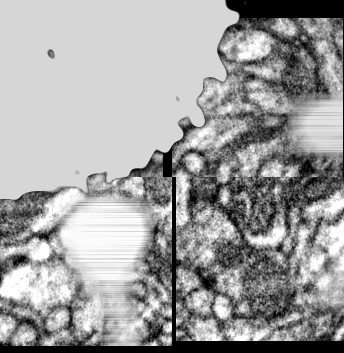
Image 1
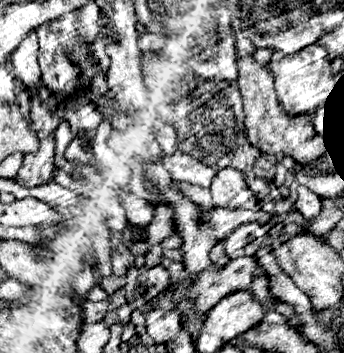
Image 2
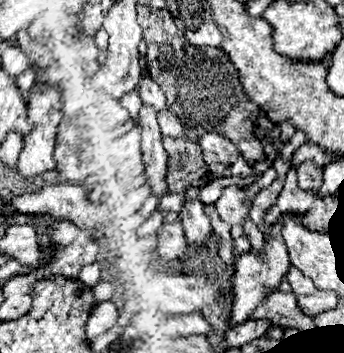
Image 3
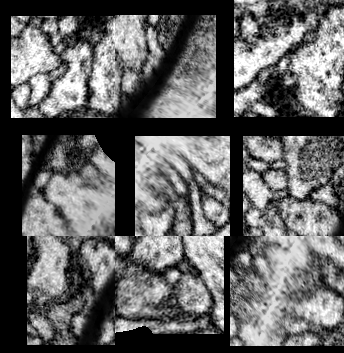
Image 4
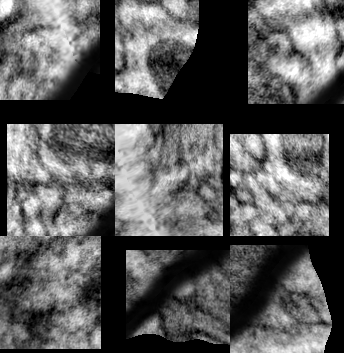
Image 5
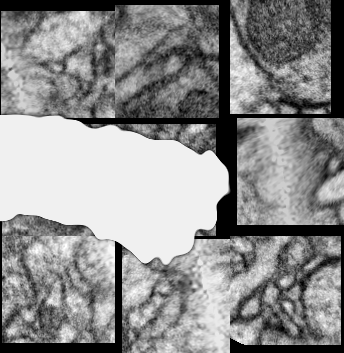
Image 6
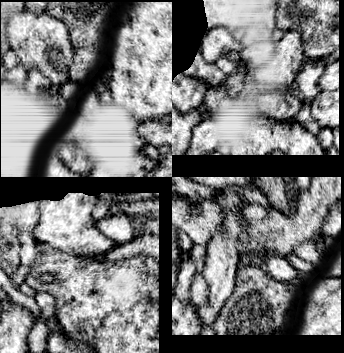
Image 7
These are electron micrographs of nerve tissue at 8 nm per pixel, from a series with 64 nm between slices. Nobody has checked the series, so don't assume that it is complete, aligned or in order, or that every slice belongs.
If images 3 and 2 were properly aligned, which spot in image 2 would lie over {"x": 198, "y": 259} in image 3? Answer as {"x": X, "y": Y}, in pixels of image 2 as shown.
{"x": 190, "y": 295}

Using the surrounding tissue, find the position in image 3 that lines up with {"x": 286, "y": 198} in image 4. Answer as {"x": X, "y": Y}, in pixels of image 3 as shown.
{"x": 139, "y": 4}

